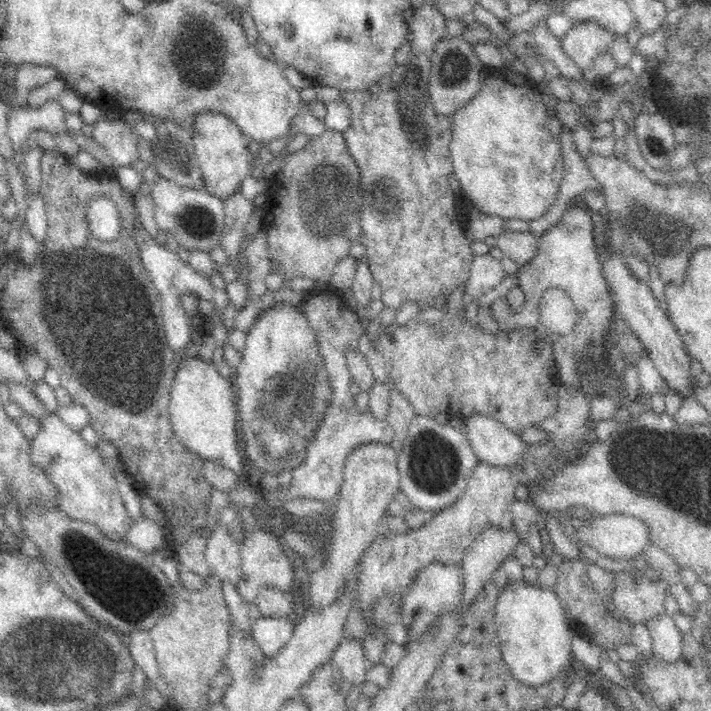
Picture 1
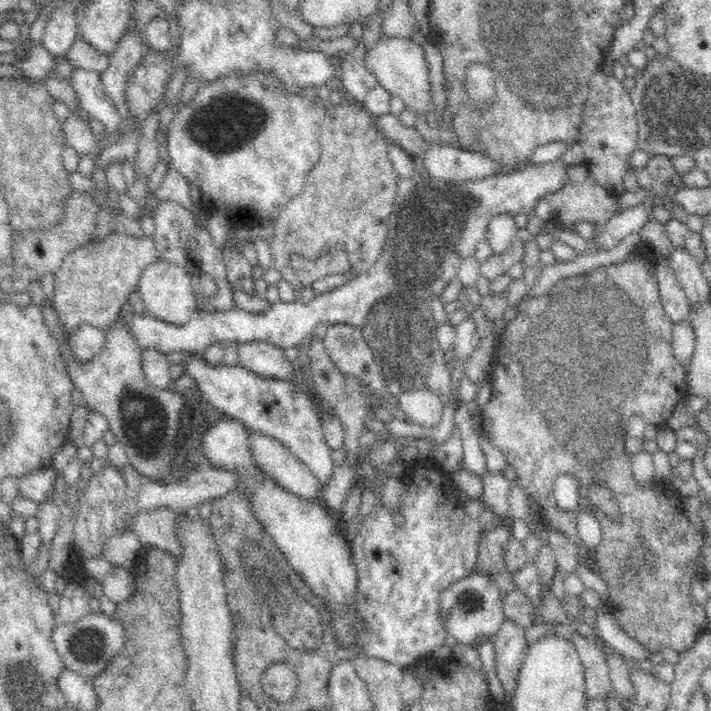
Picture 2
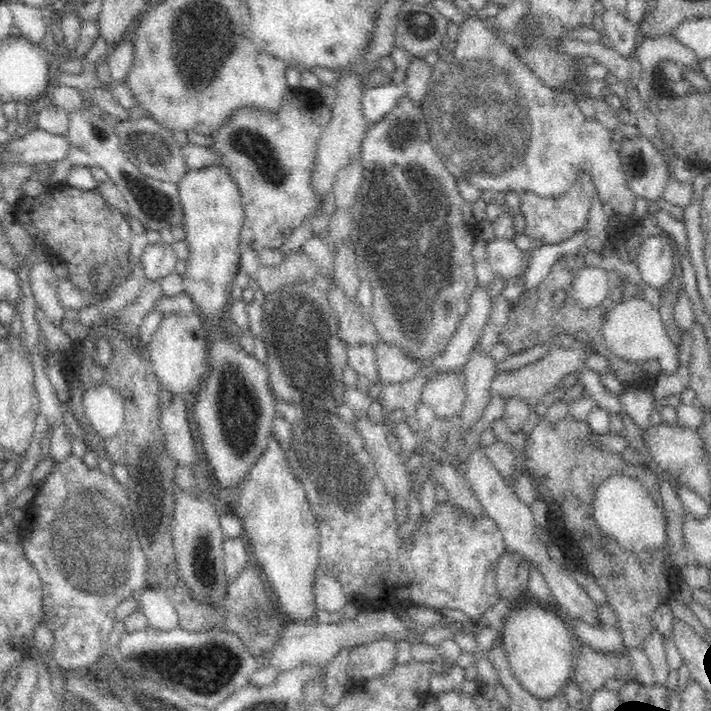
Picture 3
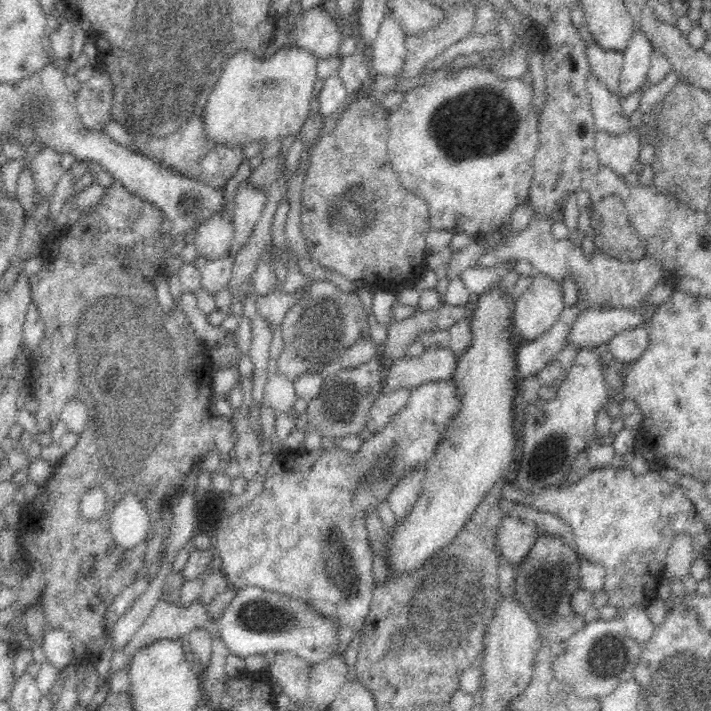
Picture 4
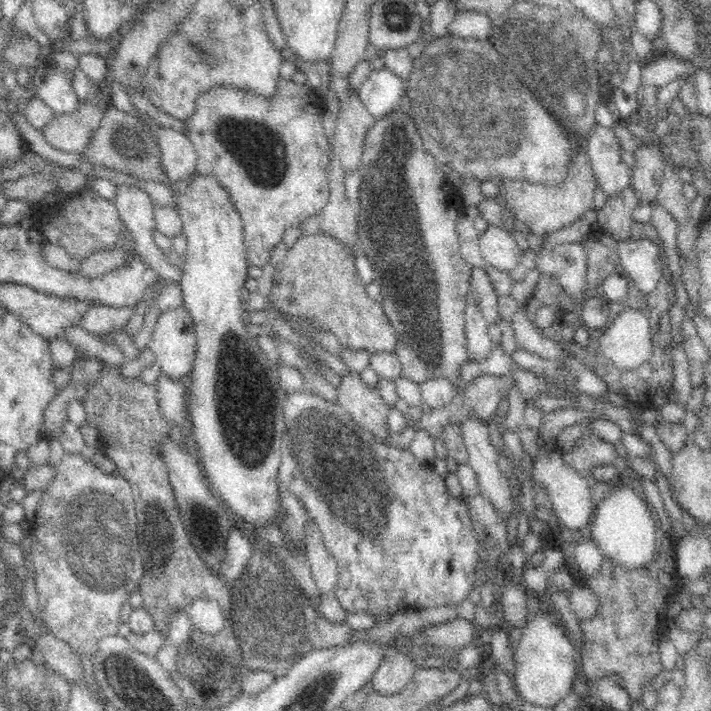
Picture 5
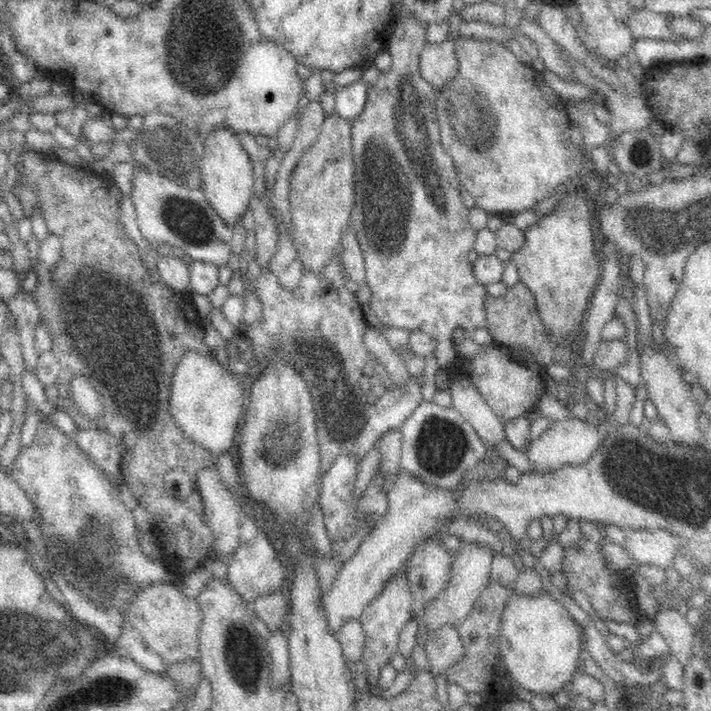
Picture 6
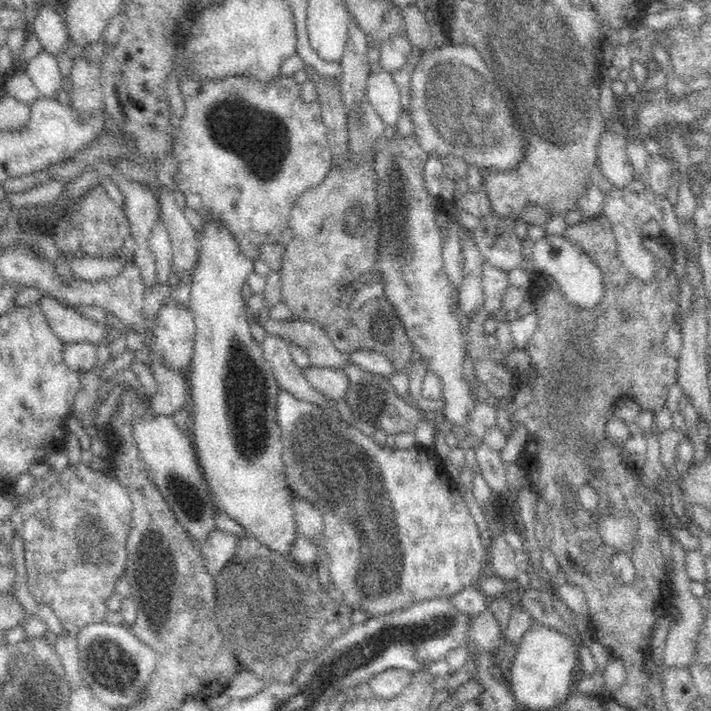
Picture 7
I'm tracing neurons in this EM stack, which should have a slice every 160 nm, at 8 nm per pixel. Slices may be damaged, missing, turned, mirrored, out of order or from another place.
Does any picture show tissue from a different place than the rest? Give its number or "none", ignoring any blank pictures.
none

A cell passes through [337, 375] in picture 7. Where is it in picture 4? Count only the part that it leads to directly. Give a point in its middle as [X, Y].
[438, 365]

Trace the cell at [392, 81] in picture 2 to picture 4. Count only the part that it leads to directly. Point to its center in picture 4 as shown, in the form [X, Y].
[239, 111]

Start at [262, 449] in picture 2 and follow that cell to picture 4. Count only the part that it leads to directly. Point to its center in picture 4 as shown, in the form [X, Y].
[400, 502]

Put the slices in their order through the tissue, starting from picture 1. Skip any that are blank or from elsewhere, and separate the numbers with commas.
1, 6, 3, 5, 7, 4, 2

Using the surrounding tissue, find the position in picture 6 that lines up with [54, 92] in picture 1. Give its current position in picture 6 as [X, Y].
[52, 98]

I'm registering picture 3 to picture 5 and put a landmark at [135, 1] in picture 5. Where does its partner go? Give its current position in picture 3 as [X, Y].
[137, 13]

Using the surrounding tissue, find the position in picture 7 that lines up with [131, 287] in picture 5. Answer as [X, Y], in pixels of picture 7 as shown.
[134, 293]

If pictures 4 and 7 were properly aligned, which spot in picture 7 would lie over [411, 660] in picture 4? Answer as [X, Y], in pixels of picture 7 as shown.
[296, 657]

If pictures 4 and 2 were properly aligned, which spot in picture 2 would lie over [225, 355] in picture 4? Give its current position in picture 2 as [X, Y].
[485, 355]

